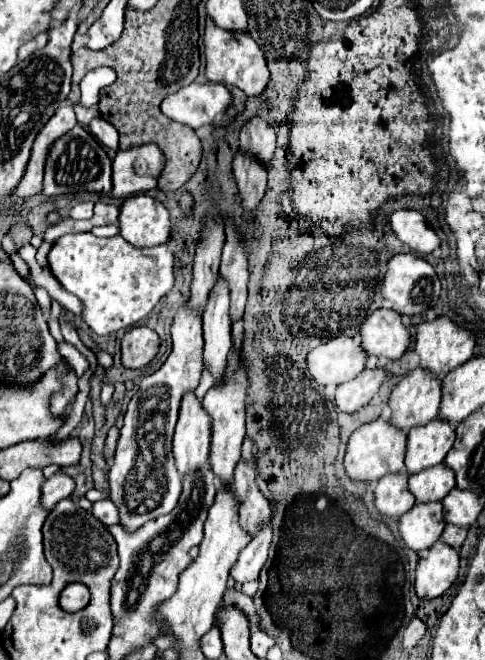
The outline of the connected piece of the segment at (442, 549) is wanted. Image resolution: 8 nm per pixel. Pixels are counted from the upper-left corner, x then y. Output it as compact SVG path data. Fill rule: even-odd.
M440 540L418 560L414 590L420 600L442 596L458 578L458 552Z

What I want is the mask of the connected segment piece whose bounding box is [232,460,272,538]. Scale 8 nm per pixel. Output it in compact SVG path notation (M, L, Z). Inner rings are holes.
M240 460L234 470L232 488L240 502L240 526L244 528L244 532L248 532L250 538L258 536L272 516L270 502L258 490L254 478L256 478L254 464L246 464L244 460Z

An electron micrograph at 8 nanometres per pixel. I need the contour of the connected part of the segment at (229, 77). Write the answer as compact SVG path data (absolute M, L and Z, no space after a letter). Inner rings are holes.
M208 18L206 32L204 32L204 46L206 46L206 78L210 82L232 84L244 90L248 96L260 98L270 82L270 72L266 68L264 54L260 46L250 36L232 36L232 32L224 32L212 24Z

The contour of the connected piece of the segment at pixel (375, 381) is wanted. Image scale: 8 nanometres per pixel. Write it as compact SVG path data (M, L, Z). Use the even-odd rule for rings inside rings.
M362 370L354 380L344 382L336 390L336 406L344 412L356 412L366 406L372 396L378 392L382 380L386 378L384 370Z

